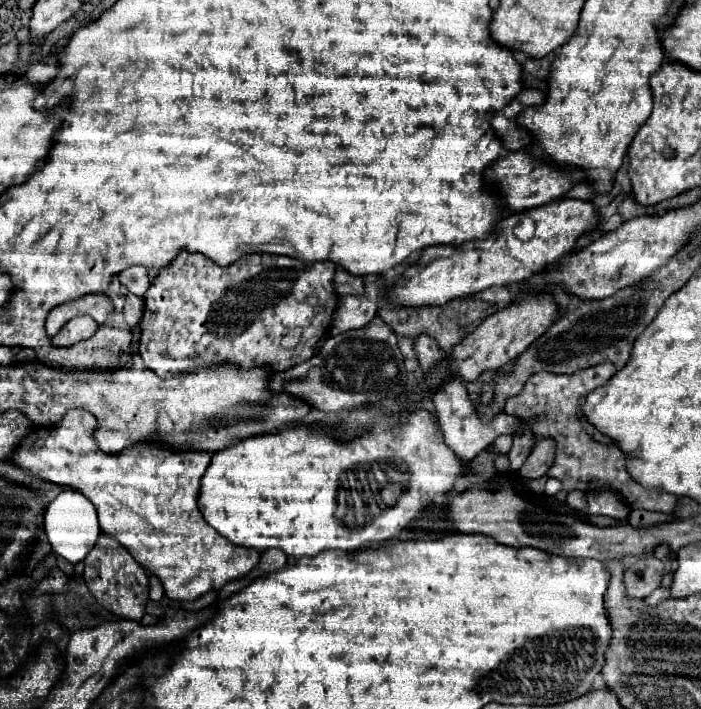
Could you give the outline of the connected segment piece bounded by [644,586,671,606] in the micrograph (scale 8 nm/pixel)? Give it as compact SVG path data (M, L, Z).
M659 586L652 594L650 594L647 598L645 598L645 602L647 602L648 606L655 606L658 603L670 598L671 590L670 588L664 588Z

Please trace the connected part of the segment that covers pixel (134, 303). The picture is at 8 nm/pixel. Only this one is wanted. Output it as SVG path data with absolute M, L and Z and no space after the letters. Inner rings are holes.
M127 294L125 296L125 308L123 308L123 316L125 316L125 322L129 326L135 326L139 322L143 314L143 298L135 296L135 294Z

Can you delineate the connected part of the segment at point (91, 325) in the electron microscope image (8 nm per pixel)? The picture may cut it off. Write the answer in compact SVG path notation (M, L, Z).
M75 316L69 322L63 324L63 328L57 332L55 338L51 338L53 346L73 346L81 340L91 338L97 332L97 324L91 316Z

